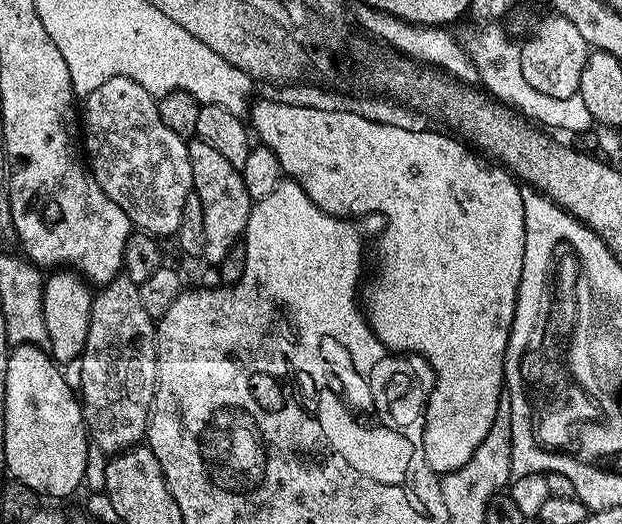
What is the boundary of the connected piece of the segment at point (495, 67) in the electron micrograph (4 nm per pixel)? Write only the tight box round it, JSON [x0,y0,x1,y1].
[460,22,595,134]

